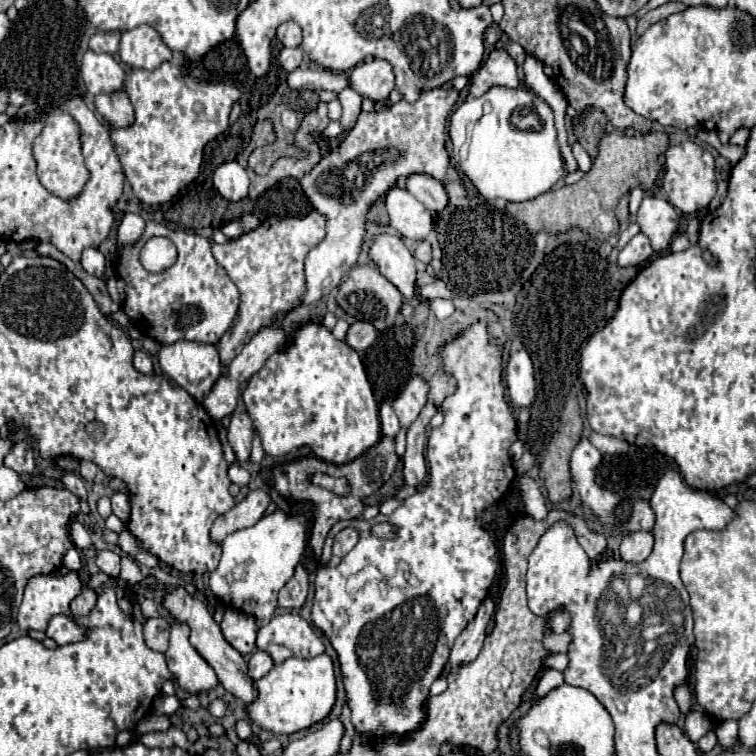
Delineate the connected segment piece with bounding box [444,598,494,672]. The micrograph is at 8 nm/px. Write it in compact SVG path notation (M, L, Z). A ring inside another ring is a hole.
M486 598L486 600L480 604L480 608L478 608L474 620L472 620L472 622L464 628L464 632L456 638L444 672L448 672L448 668L454 668L454 666L458 666L458 664L470 662L470 660L474 660L474 658L480 654L482 644L484 644L484 640L486 640L486 628L488 628L488 624L490 624L492 616L494 616L494 602L492 602L490 598Z

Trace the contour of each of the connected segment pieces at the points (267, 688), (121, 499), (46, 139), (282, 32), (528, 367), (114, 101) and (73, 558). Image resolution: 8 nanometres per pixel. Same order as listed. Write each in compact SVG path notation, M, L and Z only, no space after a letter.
M328 654L314 658L288 658L256 682L258 700L248 704L248 716L274 734L294 734L322 722L336 702L334 662Z
M116 492L110 500L112 512L116 514L122 522L126 522L126 520L130 518L130 500L128 500L128 494L124 494L124 492Z
M50 110L44 132L34 140L34 156L38 166L38 178L52 194L66 200L80 194L80 190L88 180L88 170L84 168L84 160L82 160L76 122L68 114L60 110Z
M292 20L282 22L282 24L278 26L278 40L280 40L284 46L288 46L288 48L300 46L300 42L302 42L302 28L300 28L296 22L292 22Z
M522 350L510 354L510 360L506 364L506 384L512 406L530 410L536 396L536 380L528 352Z
M124 90L94 96L94 106L110 126L124 128L124 126L132 124L132 120L134 120L134 110L132 110L130 98Z
M72 547L63 559L63 566L69 570L78 571L81 568L81 556L76 547Z

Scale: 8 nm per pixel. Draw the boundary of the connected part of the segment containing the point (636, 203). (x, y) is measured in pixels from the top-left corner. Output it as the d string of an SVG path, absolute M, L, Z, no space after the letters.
M636 188L636 190L630 192L630 218L632 218L632 222L636 220L636 212L640 208L642 198L644 198L644 192L640 188Z

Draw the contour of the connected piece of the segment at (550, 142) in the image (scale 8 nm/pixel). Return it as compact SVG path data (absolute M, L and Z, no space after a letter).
M492 86L480 98L468 96L450 116L452 160L486 200L524 202L548 192L564 174L550 106L528 88Z

